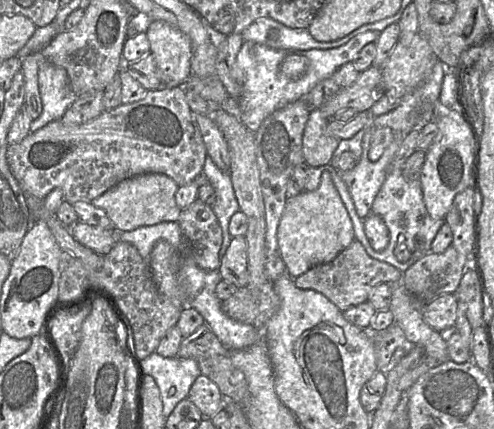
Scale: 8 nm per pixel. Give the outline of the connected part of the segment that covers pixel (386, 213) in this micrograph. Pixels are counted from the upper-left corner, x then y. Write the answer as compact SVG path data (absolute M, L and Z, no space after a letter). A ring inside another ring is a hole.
M329 164L320 167L309 166L308 178L304 187L305 188L304 191L316 190L320 185L321 176L323 172L328 172L330 174L331 180L351 219L355 239L362 244L366 253L371 258L381 262L388 263L404 274L404 272L407 269L409 269L416 261L418 261L425 255L432 253L431 252L432 242L436 237L440 228L443 226L443 224L445 224L445 220L444 219L434 220L430 217L424 204L420 183L407 182L402 175L402 169L392 169L388 173L386 180L383 183L378 195L376 196L371 209L371 214L381 217L389 231L389 244L385 250L380 252L375 251L370 246L368 239L365 235L363 220L360 219L359 216L357 215L347 185L338 175L334 167L332 167ZM400 234L405 235L404 244L407 246L408 250L412 252L412 257L410 258L410 260L404 263L399 262L394 255L394 249L396 247L397 238Z

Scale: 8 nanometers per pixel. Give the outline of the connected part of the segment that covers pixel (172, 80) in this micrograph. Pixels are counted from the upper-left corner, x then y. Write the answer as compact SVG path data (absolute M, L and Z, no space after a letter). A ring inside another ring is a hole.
M149 20L146 34L161 78L162 88L183 87L191 76L190 38L161 20Z

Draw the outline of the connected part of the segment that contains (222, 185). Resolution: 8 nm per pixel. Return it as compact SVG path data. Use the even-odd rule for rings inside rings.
M206 155L202 174L215 190L216 198L211 205L211 209L222 230L222 244L219 251L219 258L221 259L233 238L229 234L228 228L232 215L239 210L239 205L234 193L230 173L221 171L209 155Z

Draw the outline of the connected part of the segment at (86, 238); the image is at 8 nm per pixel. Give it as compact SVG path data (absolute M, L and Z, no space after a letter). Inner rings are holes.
M77 221L70 226L73 237L100 255L106 255L118 241L118 231Z

